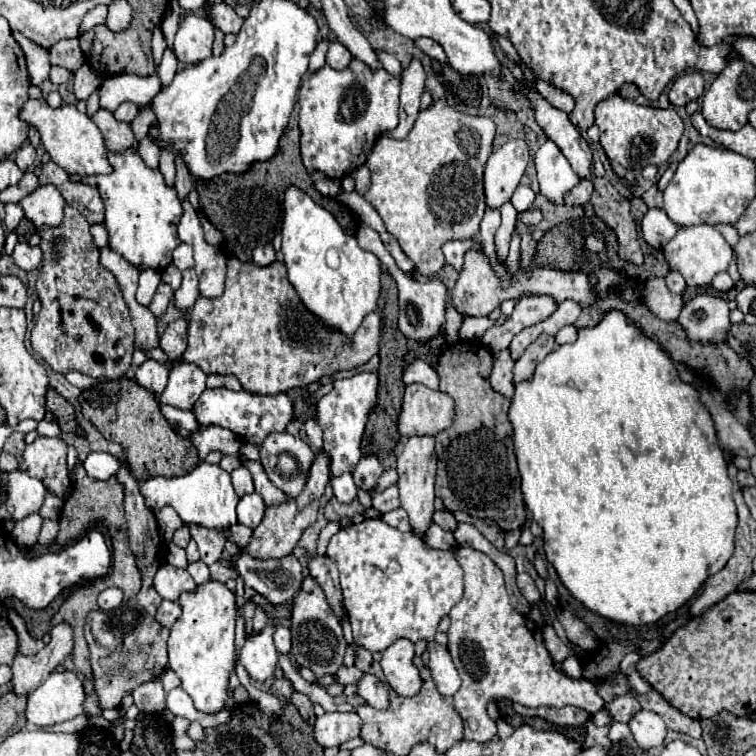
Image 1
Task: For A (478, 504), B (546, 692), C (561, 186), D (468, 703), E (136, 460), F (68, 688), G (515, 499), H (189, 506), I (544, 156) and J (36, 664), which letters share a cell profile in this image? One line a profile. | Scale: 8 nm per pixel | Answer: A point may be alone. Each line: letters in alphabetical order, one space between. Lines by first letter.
A G
B D
C I
E
F
H
J

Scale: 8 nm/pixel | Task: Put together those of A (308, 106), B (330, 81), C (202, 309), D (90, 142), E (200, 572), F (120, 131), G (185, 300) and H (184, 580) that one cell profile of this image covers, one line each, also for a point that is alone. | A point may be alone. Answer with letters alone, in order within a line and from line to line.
A B
C
D
E
F
G
H

